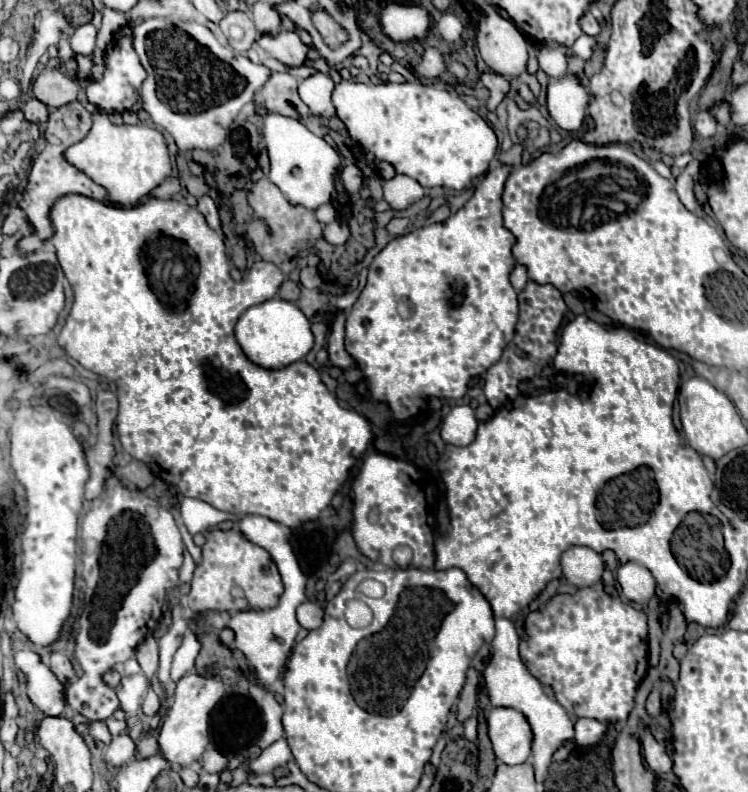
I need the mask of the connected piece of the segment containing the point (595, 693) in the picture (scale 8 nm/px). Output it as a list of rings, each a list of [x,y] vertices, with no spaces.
[[[598,582],[590,588],[582,588],[574,594],[556,594],[552,596],[542,610],[534,610],[534,612],[528,612],[526,618],[524,618],[524,636],[526,640],[520,642],[520,656],[524,660],[524,664],[528,664],[528,672],[532,672],[532,676],[536,676],[536,680],[540,680],[542,686],[550,686],[552,692],[554,692],[554,698],[556,702],[560,702],[568,714],[574,714],[574,716],[582,716],[582,718],[596,718],[600,722],[618,722],[626,720],[632,706],[634,706],[634,696],[636,696],[636,690],[638,690],[638,684],[640,680],[644,680],[650,664],[648,664],[648,642],[644,636],[640,636],[640,632],[646,632],[648,636],[648,624],[646,624],[646,614],[642,610],[636,610],[628,604],[628,600],[620,598],[618,594],[608,594],[604,590],[604,584]]]

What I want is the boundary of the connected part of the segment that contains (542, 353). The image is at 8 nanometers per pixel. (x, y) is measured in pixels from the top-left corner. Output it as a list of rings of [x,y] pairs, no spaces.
[[[532,280],[524,286],[524,290],[518,294],[520,302],[520,320],[516,324],[516,338],[504,348],[502,358],[486,371],[486,384],[484,384],[484,396],[486,402],[496,410],[510,400],[518,396],[518,384],[522,380],[530,380],[532,376],[538,376],[542,368],[556,356],[556,330],[560,328],[562,316],[566,312],[566,304],[562,300],[560,290],[546,284],[540,286]]]

